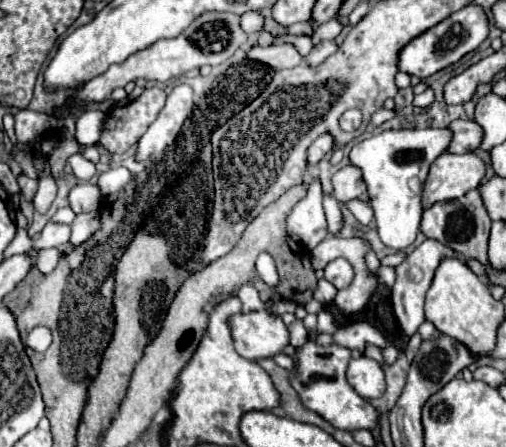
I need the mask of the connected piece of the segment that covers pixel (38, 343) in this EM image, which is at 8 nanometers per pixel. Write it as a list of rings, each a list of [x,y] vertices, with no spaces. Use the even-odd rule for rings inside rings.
[[[40,325],[40,327],[34,327],[34,329],[28,333],[26,345],[32,347],[34,351],[38,351],[38,353],[44,353],[44,351],[48,349],[50,341],[52,341],[52,333],[50,333],[50,329]]]

